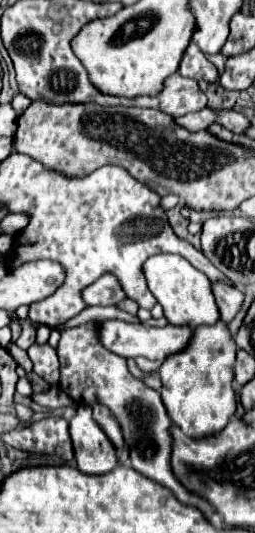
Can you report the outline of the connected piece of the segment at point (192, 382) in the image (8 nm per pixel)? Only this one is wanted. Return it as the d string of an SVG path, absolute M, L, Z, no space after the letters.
M223 321L195 329L183 353L167 357L159 369L163 389L161 399L171 421L189 437L209 437L219 433L237 409L238 393L233 388L235 341Z

